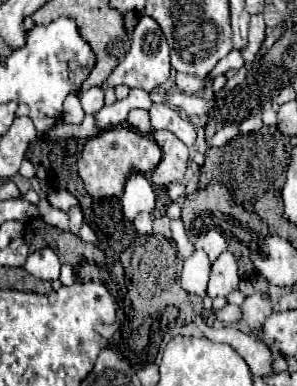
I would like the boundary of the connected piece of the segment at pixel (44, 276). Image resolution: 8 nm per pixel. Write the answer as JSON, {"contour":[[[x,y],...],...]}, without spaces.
{"contour":[[[41,248],[35,250],[33,254],[29,254],[25,266],[23,266],[29,274],[33,274],[35,278],[41,280],[57,280],[59,278],[59,258],[51,248]]]}

